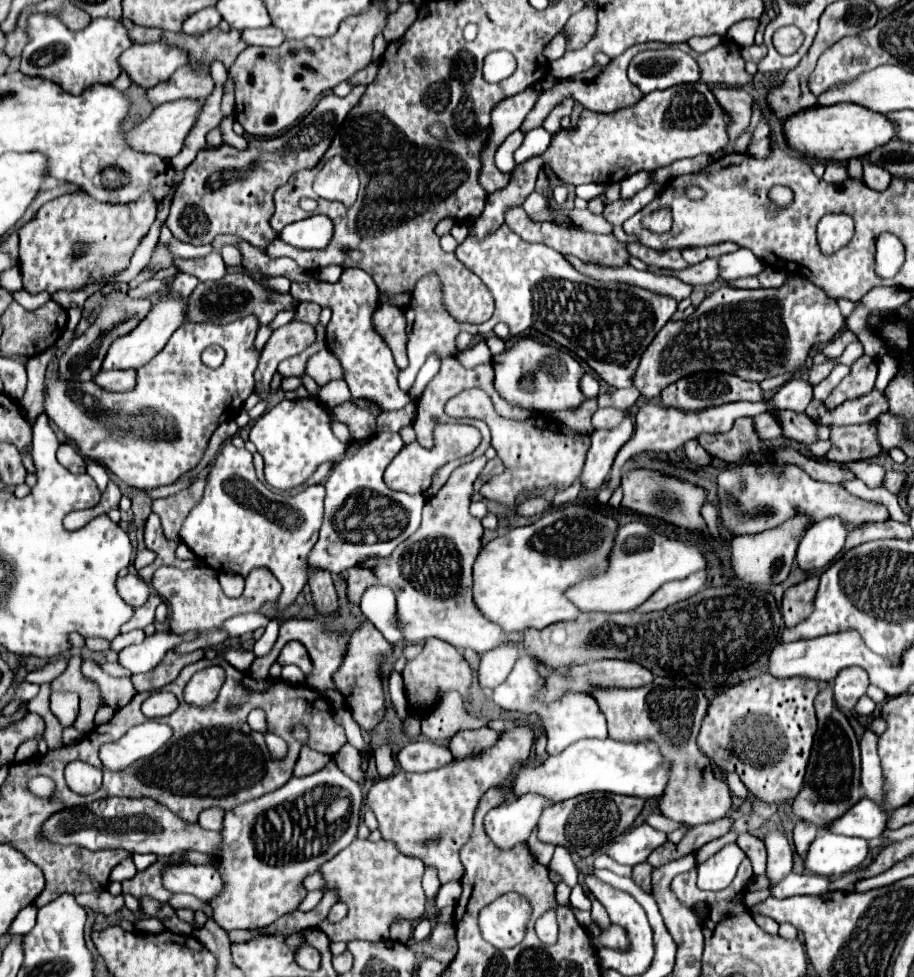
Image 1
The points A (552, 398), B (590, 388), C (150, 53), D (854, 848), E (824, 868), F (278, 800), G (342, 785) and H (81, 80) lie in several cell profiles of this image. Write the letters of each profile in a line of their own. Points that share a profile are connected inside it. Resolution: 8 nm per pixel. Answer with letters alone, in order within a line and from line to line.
A
B
C
D E
F G
H

